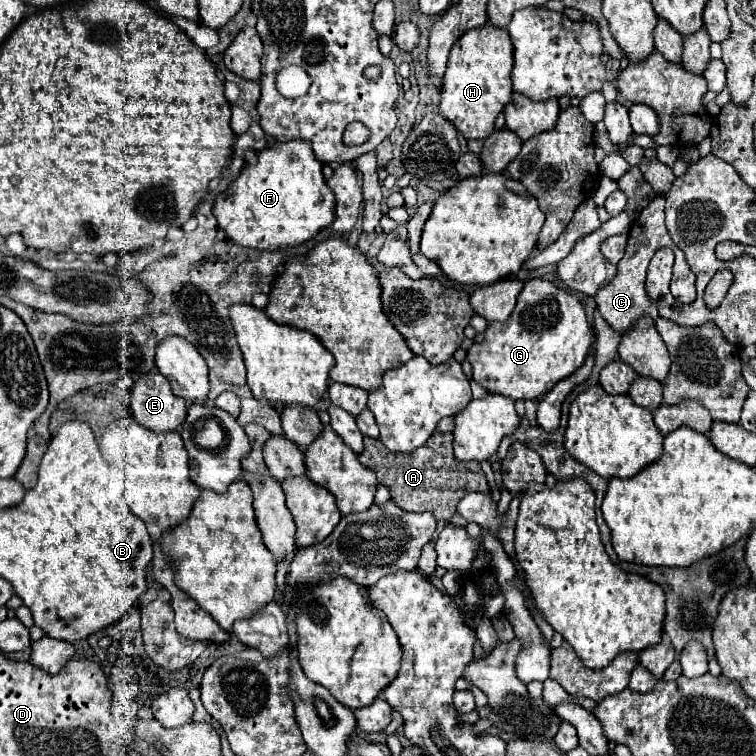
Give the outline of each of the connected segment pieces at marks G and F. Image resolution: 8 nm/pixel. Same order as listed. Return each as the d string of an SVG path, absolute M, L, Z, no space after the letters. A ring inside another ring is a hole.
M529 279L517 297L517 307L505 323L489 323L483 343L467 349L473 379L485 391L511 399L539 399L557 381L577 371L591 347L593 329L581 301L547 279Z
M273 141L257 153L255 165L243 167L237 179L215 197L213 215L227 239L243 247L275 251L309 241L333 221L335 197L321 169L309 141Z

